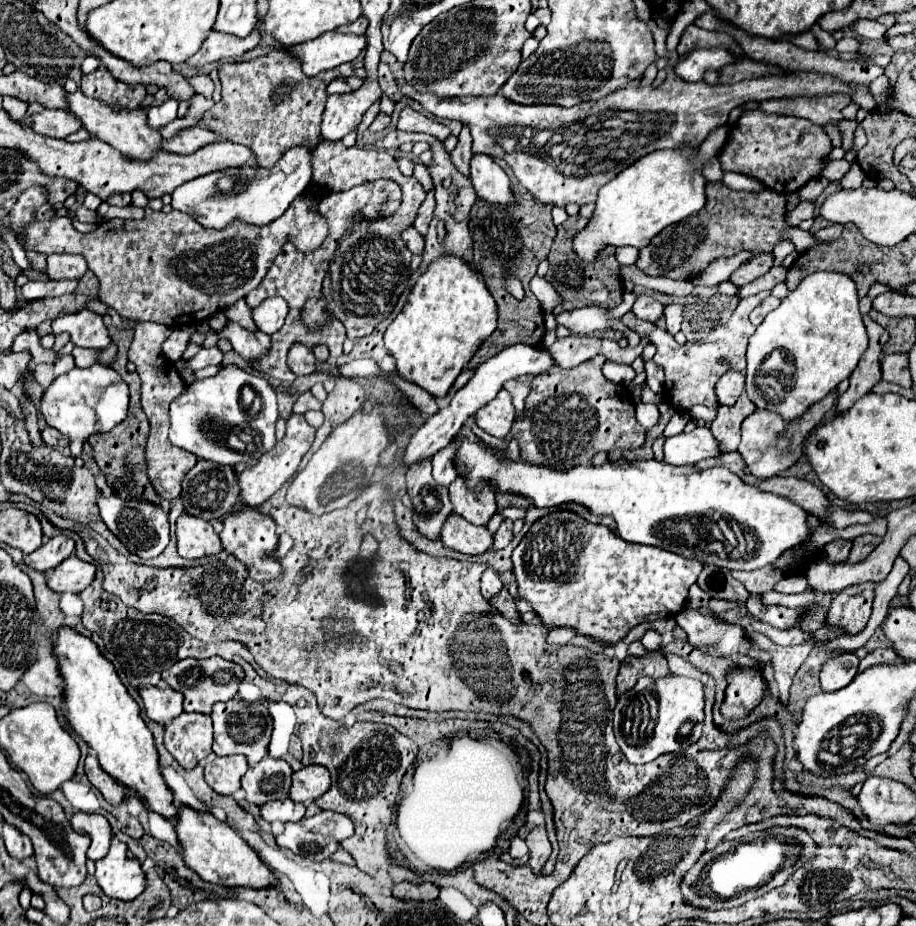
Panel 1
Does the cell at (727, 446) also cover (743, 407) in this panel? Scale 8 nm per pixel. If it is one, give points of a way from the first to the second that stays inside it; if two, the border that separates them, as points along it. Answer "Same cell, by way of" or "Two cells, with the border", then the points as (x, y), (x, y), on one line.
Same cell, by way of (736, 427)

